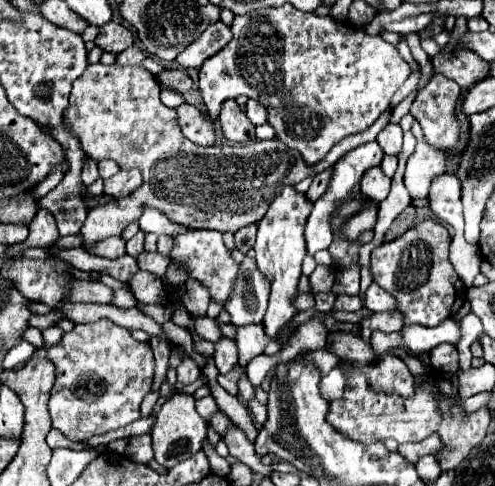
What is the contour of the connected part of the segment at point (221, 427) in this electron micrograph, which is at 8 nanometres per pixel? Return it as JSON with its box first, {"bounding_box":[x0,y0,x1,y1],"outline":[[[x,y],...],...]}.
{"bounding_box":[209,409,235,437],"outline":[[[217,409],[217,411],[211,415],[209,425],[211,425],[221,437],[225,437],[225,429],[229,429],[229,425],[235,425],[235,423],[227,417],[227,413],[223,413],[221,409]]]}

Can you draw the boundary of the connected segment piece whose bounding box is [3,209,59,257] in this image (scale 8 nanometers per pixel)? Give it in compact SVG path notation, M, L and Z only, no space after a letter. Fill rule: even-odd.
M39 209L37 215L33 217L31 225L29 225L29 237L23 243L11 245L9 251L3 257L15 257L23 249L27 249L27 247L43 247L43 249L49 249L57 239L59 239L59 233L57 233L53 215L47 209Z

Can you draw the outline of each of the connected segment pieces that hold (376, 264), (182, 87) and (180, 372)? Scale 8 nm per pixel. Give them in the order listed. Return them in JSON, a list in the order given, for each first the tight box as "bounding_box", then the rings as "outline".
[{"bounding_box":[371,219,465,327],"outline":[[[429,219],[429,221],[415,225],[413,229],[409,229],[395,241],[383,243],[381,247],[377,247],[371,253],[371,275],[379,277],[379,287],[389,291],[397,299],[397,309],[401,313],[405,313],[405,325],[421,323],[421,325],[433,327],[433,325],[439,325],[441,321],[445,321],[447,317],[455,317],[457,311],[463,307],[465,285],[449,261],[449,245],[451,245],[449,231],[441,223]]]},{"bounding_box":[157,69,191,93],"outline":[[[179,69],[179,71],[163,71],[157,75],[157,81],[161,81],[165,87],[177,91],[177,93],[187,93],[191,91],[191,77]]]},{"bounding_box":[177,359,201,385],"outline":[[[185,359],[185,361],[181,361],[181,365],[177,367],[177,381],[183,383],[183,385],[193,383],[199,375],[201,375],[201,367],[199,367],[193,359]]]}]

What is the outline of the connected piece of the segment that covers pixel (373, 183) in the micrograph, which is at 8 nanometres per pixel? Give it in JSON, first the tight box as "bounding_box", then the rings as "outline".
{"bounding_box":[361,167,391,203],"outline":[[[379,167],[369,169],[369,173],[361,177],[361,193],[377,203],[389,195],[389,185],[391,185],[391,179],[385,177],[385,173]]]}

